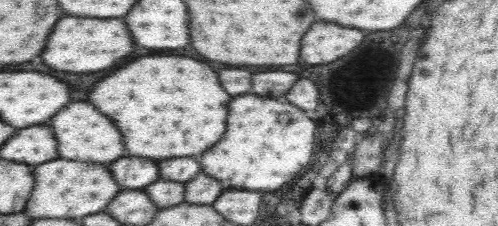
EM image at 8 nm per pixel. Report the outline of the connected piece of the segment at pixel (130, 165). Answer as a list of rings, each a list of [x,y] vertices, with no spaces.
[[[122,157],[108,165],[112,179],[124,189],[142,189],[158,179],[158,167],[152,161],[136,159],[136,157]]]

